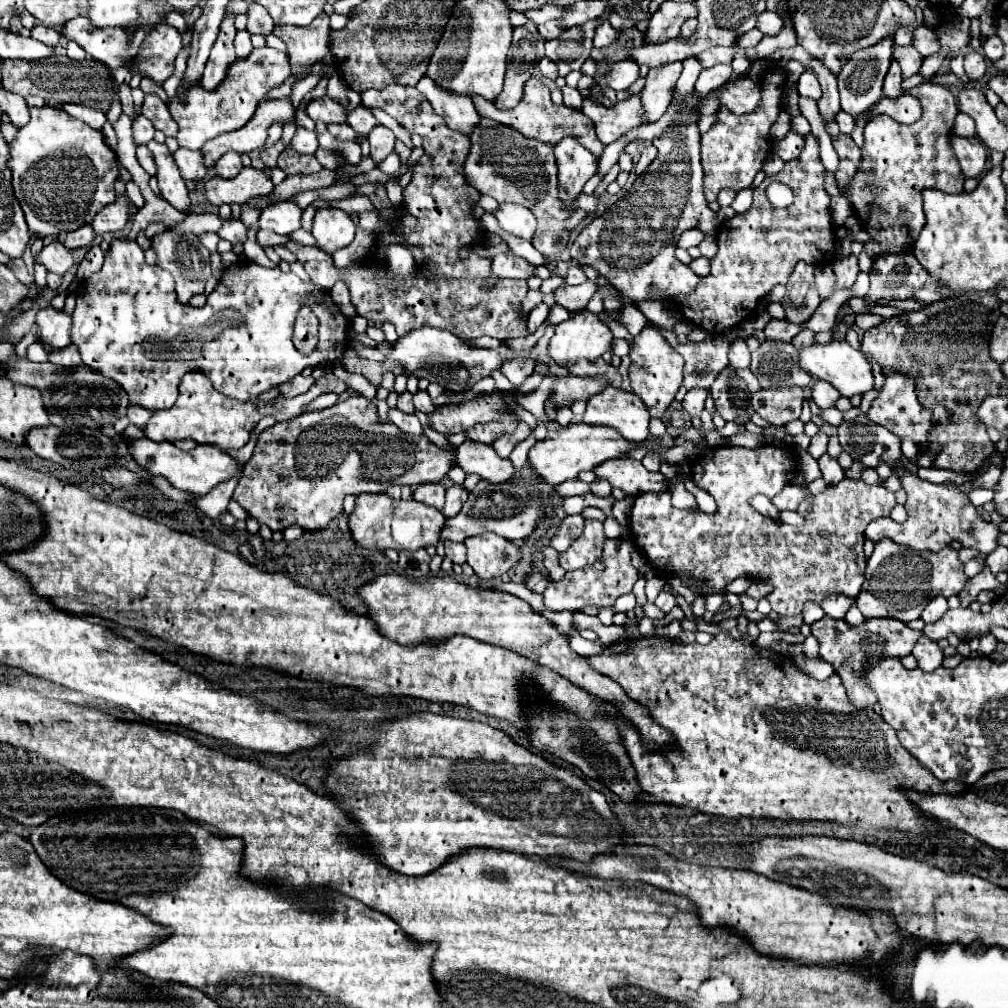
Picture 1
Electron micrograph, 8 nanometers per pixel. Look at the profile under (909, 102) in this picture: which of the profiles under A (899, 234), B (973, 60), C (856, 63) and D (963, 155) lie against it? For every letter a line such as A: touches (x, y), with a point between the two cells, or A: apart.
A: touches (897, 120)
B: apart
C: touches (869, 110)
D: apart

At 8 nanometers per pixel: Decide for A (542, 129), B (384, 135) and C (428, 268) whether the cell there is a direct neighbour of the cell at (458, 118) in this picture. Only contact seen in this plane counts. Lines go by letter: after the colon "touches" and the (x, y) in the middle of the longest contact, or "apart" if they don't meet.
A: touches (475, 108)
B: apart
C: touches (438, 113)

